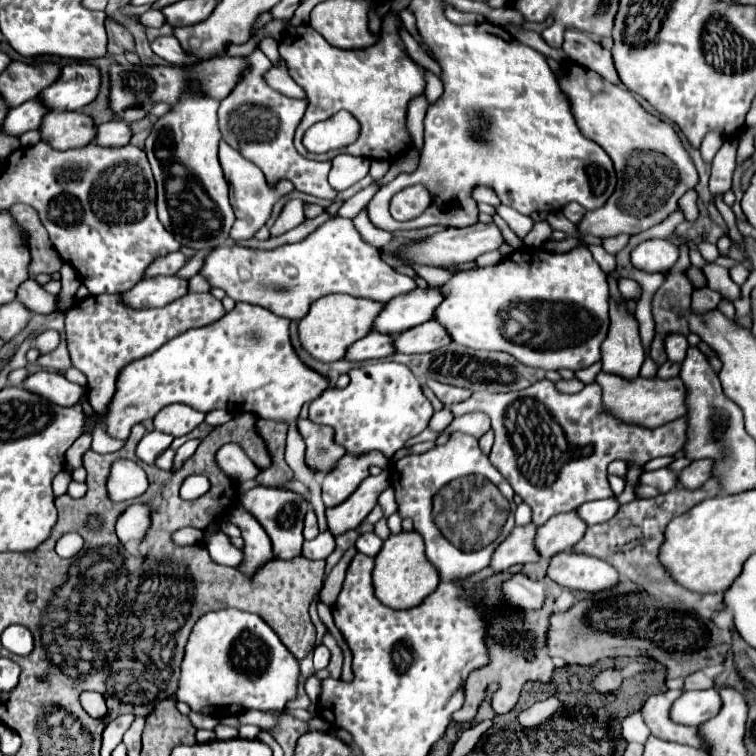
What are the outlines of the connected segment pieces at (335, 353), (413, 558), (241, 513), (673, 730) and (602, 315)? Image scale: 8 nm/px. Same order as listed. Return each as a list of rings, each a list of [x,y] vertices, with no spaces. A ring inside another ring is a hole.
[[[331,294],[331,296],[319,298],[315,304],[311,304],[305,318],[297,320],[297,334],[299,334],[301,348],[307,350],[319,362],[341,360],[347,344],[353,344],[355,340],[371,332],[371,326],[375,316],[379,314],[379,308],[383,308],[381,302],[351,298],[347,294]]]
[[[401,532],[397,536],[389,536],[383,542],[381,552],[375,556],[373,568],[373,588],[375,596],[381,604],[389,608],[413,608],[419,606],[435,588],[439,586],[439,576],[435,568],[425,558],[423,538],[413,532]]]
[[[241,505],[229,510],[225,518],[241,530],[241,538],[245,542],[243,562],[237,566],[237,570],[241,574],[245,574],[247,578],[253,578],[257,574],[257,570],[263,568],[263,564],[267,564],[273,558],[271,540],[269,540],[267,532],[263,530],[263,526]]]
[[[667,690],[667,692],[661,692],[661,694],[649,696],[647,702],[641,708],[643,722],[649,726],[651,734],[661,738],[661,740],[671,740],[671,742],[703,748],[703,742],[699,740],[697,728],[679,726],[679,724],[673,724],[669,720],[669,706],[673,704],[673,700],[679,694],[681,694],[681,690]]]
[[[585,244],[575,246],[565,254],[553,254],[539,248],[521,248],[509,254],[495,266],[475,268],[453,276],[442,285],[443,302],[435,308],[433,320],[437,320],[449,338],[473,350],[501,350],[515,356],[521,364],[541,370],[581,370],[597,362],[601,342],[605,340],[609,328],[609,284],[607,274],[593,260]],[[521,302],[521,344],[509,340],[507,320],[511,320],[513,306]]]

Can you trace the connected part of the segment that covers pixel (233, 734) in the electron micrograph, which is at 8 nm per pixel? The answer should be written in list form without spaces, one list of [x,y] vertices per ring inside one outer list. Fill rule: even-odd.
[[[217,724],[213,732],[215,732],[217,740],[231,740],[231,738],[237,738],[237,728],[233,728],[233,726],[225,726],[225,724]]]

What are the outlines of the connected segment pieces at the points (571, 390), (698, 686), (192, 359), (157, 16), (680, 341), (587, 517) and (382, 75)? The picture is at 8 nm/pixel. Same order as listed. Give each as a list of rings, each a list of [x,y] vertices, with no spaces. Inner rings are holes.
[[[573,378],[573,380],[559,380],[559,382],[555,384],[555,388],[557,388],[559,392],[565,392],[565,394],[575,394],[575,392],[583,390],[583,384],[581,384],[577,378]]]
[[[695,672],[687,676],[683,682],[683,690],[705,690],[705,688],[713,688],[713,680],[703,672]]]
[[[239,302],[221,320],[193,328],[151,356],[127,364],[117,378],[117,388],[107,406],[105,430],[115,440],[127,440],[133,424],[153,420],[155,414],[169,404],[187,404],[199,412],[227,410],[231,414],[253,412],[261,418],[289,424],[289,440],[285,462],[310,490],[309,502],[317,515],[320,532],[328,530],[325,505],[321,497],[324,475],[313,473],[305,465],[305,442],[297,428],[297,416],[305,402],[315,400],[327,388],[327,380],[309,370],[295,354],[289,342],[289,322],[271,310]]]
[[[147,10],[145,14],[141,14],[139,16],[139,20],[141,20],[141,24],[143,26],[163,26],[165,24],[165,18],[163,18],[163,14],[159,12],[159,10]]]
[[[671,332],[671,334],[665,336],[665,354],[667,354],[667,360],[681,364],[683,358],[685,358],[687,348],[689,348],[689,342],[687,342],[687,338],[683,334]]]
[[[607,498],[607,500],[593,500],[587,504],[581,504],[575,512],[587,526],[593,526],[599,522],[607,522],[611,516],[615,516],[617,508],[619,504],[615,502],[615,498]]]
[[[389,12],[385,16],[379,44],[375,44],[371,48],[365,48],[365,50],[341,50],[341,48],[335,48],[335,46],[327,44],[327,40],[323,40],[323,36],[319,36],[319,32],[309,28],[309,24],[289,28],[283,34],[283,40],[279,42],[279,54],[285,58],[285,62],[289,66],[289,74],[293,76],[293,80],[305,90],[307,104],[309,104],[307,112],[305,112],[305,116],[303,116],[303,120],[297,126],[297,132],[295,132],[295,148],[297,148],[297,152],[301,152],[301,156],[313,158],[313,160],[333,160],[339,152],[347,152],[347,154],[353,154],[353,156],[363,156],[363,158],[371,158],[371,160],[379,158],[379,160],[389,160],[391,162],[391,160],[397,160],[399,156],[403,156],[409,150],[411,138],[409,138],[409,134],[405,130],[407,104],[409,104],[409,100],[413,96],[417,96],[417,94],[421,94],[425,90],[425,80],[423,80],[421,68],[405,54],[403,42],[401,42],[401,38],[397,34],[399,18],[395,14],[397,12]],[[341,108],[351,112],[361,122],[359,140],[355,144],[339,148],[339,150],[335,150],[331,154],[311,154],[311,152],[307,152],[303,148],[303,144],[301,144],[301,138],[303,138],[305,130],[309,126],[313,126],[315,122],[337,114]]]

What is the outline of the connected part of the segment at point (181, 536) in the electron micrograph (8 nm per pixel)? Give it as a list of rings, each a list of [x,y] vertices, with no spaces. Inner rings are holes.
[[[181,528],[171,536],[175,546],[191,546],[201,542],[201,538],[203,538],[203,530],[197,530],[197,528]]]

